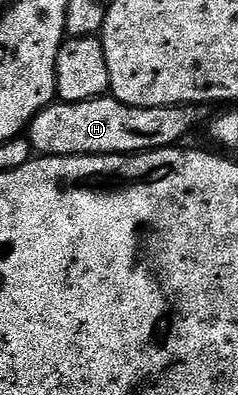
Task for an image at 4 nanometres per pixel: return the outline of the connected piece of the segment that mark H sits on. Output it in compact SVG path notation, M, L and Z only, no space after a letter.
M108 94L98 100L72 104L52 102L31 119L25 135L39 156L130 156L154 148L176 147L208 116L208 109L198 104L142 108L129 106Z

